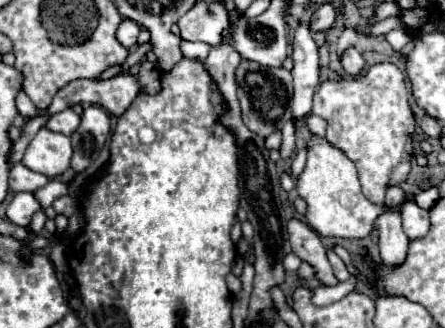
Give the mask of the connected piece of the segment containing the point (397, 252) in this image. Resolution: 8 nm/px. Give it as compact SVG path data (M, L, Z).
M390 211L380 215L376 227L378 227L378 245L382 263L388 267L400 267L408 251L408 237L402 231L400 213Z

